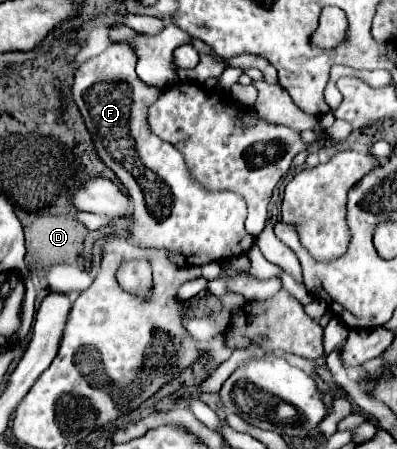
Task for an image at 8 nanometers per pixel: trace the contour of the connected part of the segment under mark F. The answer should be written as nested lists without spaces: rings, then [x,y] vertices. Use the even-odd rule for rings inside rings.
[[[112,42],[106,52],[86,60],[76,68],[72,84],[72,98],[86,122],[86,128],[96,146],[96,154],[116,174],[116,178],[126,188],[126,194],[134,202],[130,226],[132,242],[140,248],[166,250],[170,258],[182,258],[182,262],[186,264],[192,262],[192,256],[200,256],[200,264],[208,264],[220,258],[246,254],[254,242],[254,238],[244,230],[246,202],[234,192],[206,192],[186,170],[182,154],[172,144],[150,134],[146,110],[162,94],[162,88],[146,86],[144,82],[140,82],[134,72],[136,62],[138,56],[128,42]]]

